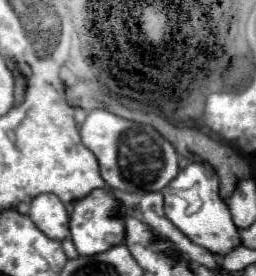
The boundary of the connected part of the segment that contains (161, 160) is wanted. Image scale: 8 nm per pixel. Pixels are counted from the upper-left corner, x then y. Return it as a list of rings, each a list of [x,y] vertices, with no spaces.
[[[91,110],[81,126],[83,144],[97,156],[101,176],[111,190],[153,192],[165,188],[179,172],[179,158],[153,126],[115,116],[109,110]]]

